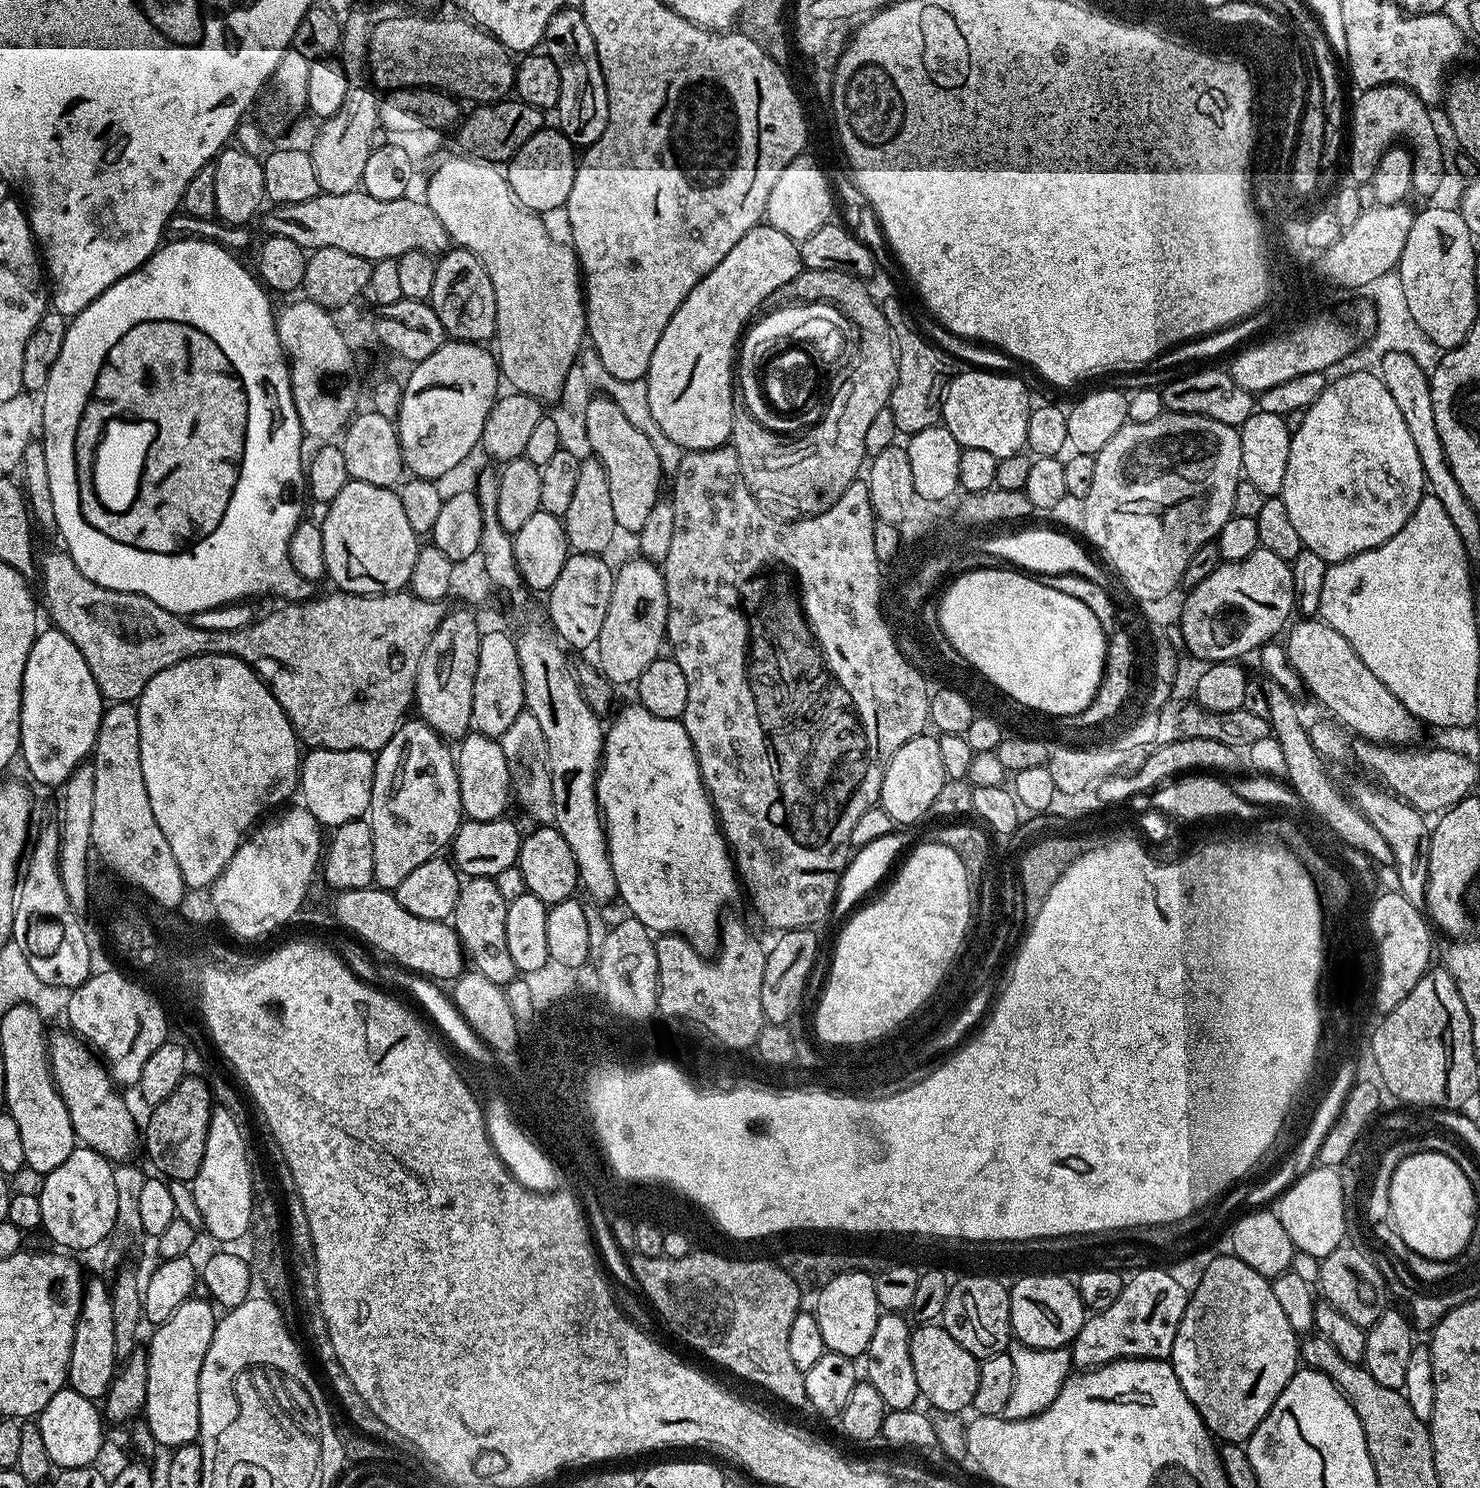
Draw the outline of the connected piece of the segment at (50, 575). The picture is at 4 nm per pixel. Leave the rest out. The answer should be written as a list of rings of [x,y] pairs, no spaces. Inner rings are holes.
[[[59,551],[48,552],[45,556],[41,555],[38,560],[39,571],[44,571],[44,604],[48,607],[48,616],[52,619],[51,623],[54,627],[62,634],[66,634],[66,638],[70,638],[70,642],[74,642],[74,646],[78,646],[78,650],[82,650],[82,658],[86,658],[86,666],[90,666],[90,674],[94,674],[94,682],[98,682],[98,690],[104,696],[105,701],[139,701],[142,690],[146,690],[146,686],[150,682],[150,678],[154,678],[154,674],[158,674],[178,662],[189,660],[195,656],[226,654],[227,656],[233,656],[239,660],[246,661],[264,679],[265,684],[272,689],[278,706],[282,706],[286,718],[292,724],[292,728],[296,732],[297,741],[308,750],[313,748],[325,748],[326,750],[362,750],[363,752],[373,754],[382,751],[386,746],[386,742],[390,742],[390,738],[394,738],[394,734],[400,729],[401,724],[404,723],[406,717],[409,715],[410,709],[413,707],[414,697],[416,695],[416,675],[420,669],[422,654],[426,654],[426,646],[430,642],[434,630],[438,630],[438,626],[444,621],[445,616],[450,611],[449,605],[446,606],[447,603],[444,600],[423,600],[412,595],[411,591],[408,590],[382,592],[379,596],[363,596],[357,592],[332,590],[329,596],[318,597],[319,595],[317,595],[315,598],[309,598],[299,602],[281,603],[279,605],[281,608],[276,608],[273,612],[266,613],[260,621],[257,619],[244,628],[234,630],[202,630],[201,627],[194,626],[191,619],[185,618],[179,612],[171,612],[162,606],[158,606],[158,602],[154,602],[142,594],[123,592],[122,590],[110,590],[106,586],[98,586],[98,582],[86,578],[86,574],[82,574],[82,570],[78,570],[74,558],[68,551]]]

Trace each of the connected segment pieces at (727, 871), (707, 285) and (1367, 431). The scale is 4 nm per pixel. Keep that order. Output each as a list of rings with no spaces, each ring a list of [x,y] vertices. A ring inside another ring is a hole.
[[[638,702],[628,704],[612,720],[612,725],[607,725],[604,734],[604,754],[600,758],[600,773],[596,776],[596,797],[600,814],[604,818],[604,833],[608,839],[608,853],[610,854],[610,866],[614,866],[614,882],[618,893],[619,903],[624,903],[630,916],[648,928],[652,934],[675,934],[690,941],[695,948],[701,950],[715,949],[720,942],[720,930],[722,917],[725,915],[724,904],[728,904],[738,892],[738,877],[736,865],[732,853],[728,850],[728,844],[724,841],[724,835],[720,829],[720,821],[716,819],[716,811],[712,805],[712,799],[704,789],[700,781],[700,767],[698,758],[694,754],[694,746],[690,742],[690,734],[686,734],[683,723],[680,720],[667,720],[650,714]]]
[[[761,222],[756,225],[754,232],[755,235],[760,235],[764,240],[752,240],[754,238],[752,232],[742,234],[742,238],[738,238],[738,243],[734,245],[734,250],[730,250],[730,254],[726,254],[726,258],[722,258],[722,262],[718,262],[718,266],[714,266],[714,270],[710,270],[710,274],[706,274],[706,278],[702,278],[698,282],[698,286],[694,286],[690,290],[686,302],[682,302],[682,306],[678,306],[674,318],[670,318],[666,330],[662,330],[662,338],[658,338],[658,346],[654,346],[654,354],[650,358],[650,366],[648,367],[648,375],[646,377],[648,389],[650,390],[650,414],[654,414],[654,422],[658,422],[658,426],[662,426],[666,438],[670,438],[678,447],[685,450],[694,452],[710,450],[711,448],[718,448],[729,443],[732,435],[732,401],[734,399],[734,360],[732,364],[732,355],[736,352],[736,339],[742,336],[746,325],[753,319],[753,317],[751,318],[752,311],[755,313],[759,309],[760,304],[766,298],[766,294],[774,294],[774,290],[778,289],[778,286],[785,285],[789,279],[786,273],[784,273],[785,241],[777,238],[776,227],[773,224]]]
[[[1375,371],[1348,372],[1333,384],[1332,381],[1325,383],[1322,394],[1305,409],[1302,426],[1292,434],[1282,493],[1290,522],[1294,522],[1294,530],[1298,530],[1298,538],[1302,538],[1305,549],[1318,554],[1318,558],[1331,566],[1382,546],[1406,526],[1424,495],[1426,481],[1422,458],[1418,458],[1402,410],[1398,410],[1379,375]]]

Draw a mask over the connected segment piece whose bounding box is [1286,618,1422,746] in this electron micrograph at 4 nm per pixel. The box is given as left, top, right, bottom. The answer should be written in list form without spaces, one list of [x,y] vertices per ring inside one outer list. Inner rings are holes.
[[[1304,618],[1299,622],[1301,624],[1293,623],[1286,632],[1288,658],[1300,676],[1301,685],[1309,688],[1318,699],[1324,700],[1324,708],[1329,712],[1325,713],[1338,718],[1349,733],[1372,740],[1375,744],[1415,745],[1419,741],[1416,739],[1422,729],[1421,721],[1411,716],[1406,706],[1402,706],[1402,702],[1398,702],[1398,698],[1394,698],[1394,694],[1390,694],[1390,690],[1378,682],[1374,670],[1370,670],[1370,666],[1358,658],[1354,646],[1350,646],[1350,642],[1346,642],[1338,630],[1319,618]]]

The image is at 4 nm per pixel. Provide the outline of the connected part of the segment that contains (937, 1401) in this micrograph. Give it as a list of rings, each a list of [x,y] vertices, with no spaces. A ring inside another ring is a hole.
[[[939,1323],[922,1324],[912,1328],[912,1337],[910,1338],[910,1362],[914,1362],[914,1374],[918,1377],[918,1386],[920,1387],[921,1397],[929,1400],[940,1412],[960,1412],[971,1409],[974,1390],[978,1390],[978,1370],[980,1369],[980,1360],[970,1354]]]

